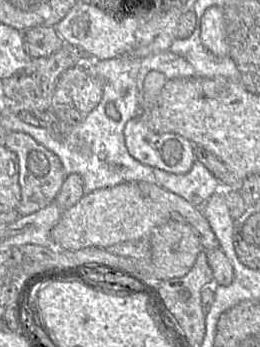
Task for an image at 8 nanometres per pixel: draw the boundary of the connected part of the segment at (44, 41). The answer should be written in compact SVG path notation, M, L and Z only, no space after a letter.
M40 25L23 32L24 48L32 58L47 57L57 52L64 40L55 27Z

